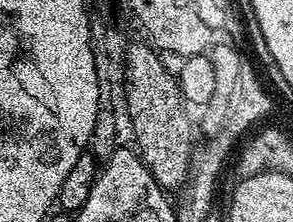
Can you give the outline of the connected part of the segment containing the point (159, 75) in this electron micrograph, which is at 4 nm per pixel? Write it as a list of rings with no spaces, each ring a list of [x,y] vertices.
[[[144,41],[131,46],[129,44],[125,48],[127,107],[137,152],[161,188],[176,191],[187,181],[191,172],[194,152],[192,141],[196,139],[196,123],[186,108],[182,113],[178,111],[178,107],[186,107],[187,102],[184,100],[177,76],[169,71],[163,58],[158,56],[160,55],[155,48]]]

